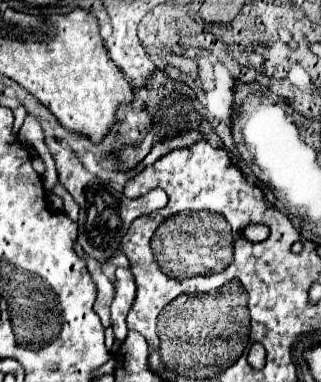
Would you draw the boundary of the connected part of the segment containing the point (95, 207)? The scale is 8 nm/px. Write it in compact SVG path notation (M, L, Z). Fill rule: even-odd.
M45 138L45 144L55 158L59 182L69 190L69 194L75 198L75 202L81 208L79 210L79 238L77 240L83 246L83 250L87 254L95 256L99 262L105 262L107 258L111 258L117 252L121 238L127 234L127 228L135 218L139 218L143 214L151 214L167 204L167 194L163 190L151 190L145 196L129 200L119 190L111 188L99 176L87 172L83 168L83 164L77 160L77 156L69 148L61 146L55 138Z

